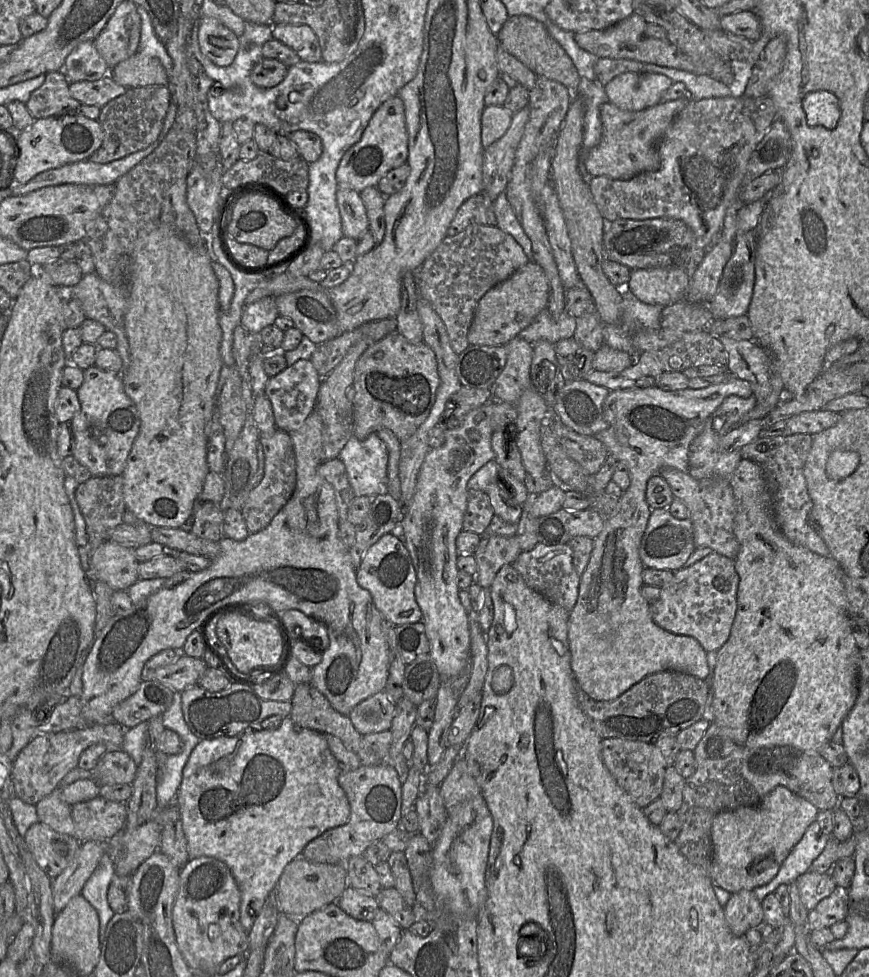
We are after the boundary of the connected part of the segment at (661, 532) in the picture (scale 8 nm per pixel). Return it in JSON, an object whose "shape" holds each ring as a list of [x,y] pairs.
{"shape":[[[652,509],[639,547],[639,557],[644,567],[675,572],[683,567],[695,549],[689,518],[677,519],[667,509]]]}

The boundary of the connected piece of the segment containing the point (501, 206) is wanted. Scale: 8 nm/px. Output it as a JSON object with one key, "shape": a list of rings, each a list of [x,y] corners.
{"shape":[[[501,192],[494,201],[494,212],[496,215],[496,226],[504,232],[510,234],[521,245],[525,254],[535,261],[532,251],[532,243],[519,222],[507,196]]]}

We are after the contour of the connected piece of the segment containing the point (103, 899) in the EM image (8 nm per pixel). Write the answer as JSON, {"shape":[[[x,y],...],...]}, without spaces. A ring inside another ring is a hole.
{"shape":[[[107,851],[102,856],[99,864],[86,881],[80,893],[98,913],[100,944],[104,941],[109,921],[116,914],[107,901],[108,888],[116,880],[114,863]]]}

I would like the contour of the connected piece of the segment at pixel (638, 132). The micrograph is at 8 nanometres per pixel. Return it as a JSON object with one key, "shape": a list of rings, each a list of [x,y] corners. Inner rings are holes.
{"shape":[[[682,97],[660,103],[641,111],[622,110],[609,102],[600,108],[602,137],[598,145],[583,153],[582,166],[591,176],[631,179],[639,173],[660,167],[658,143],[674,119],[691,101]]]}

